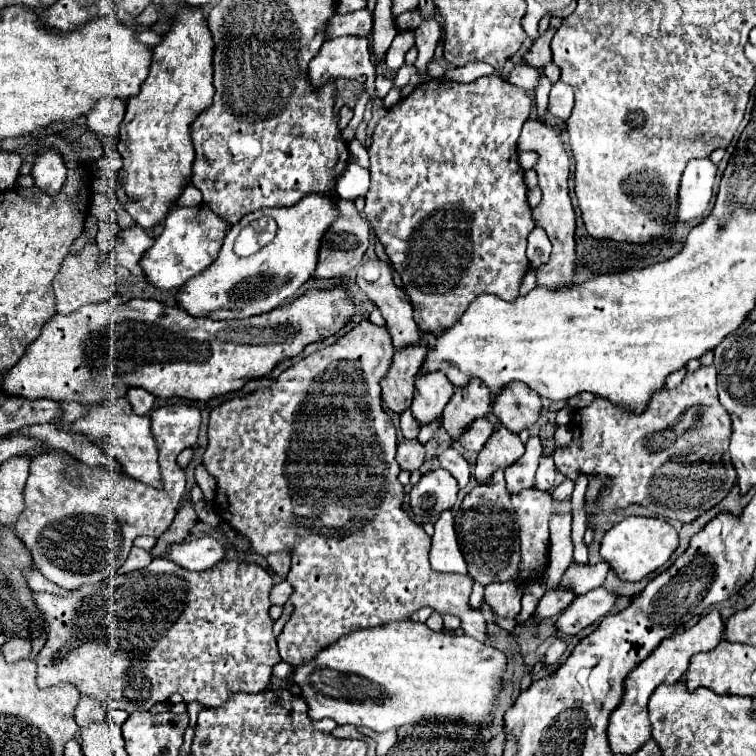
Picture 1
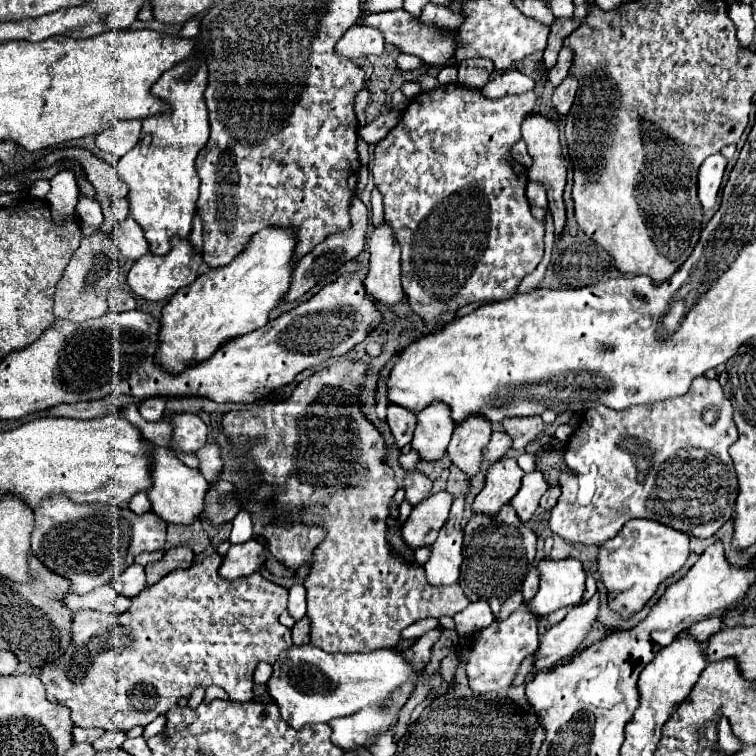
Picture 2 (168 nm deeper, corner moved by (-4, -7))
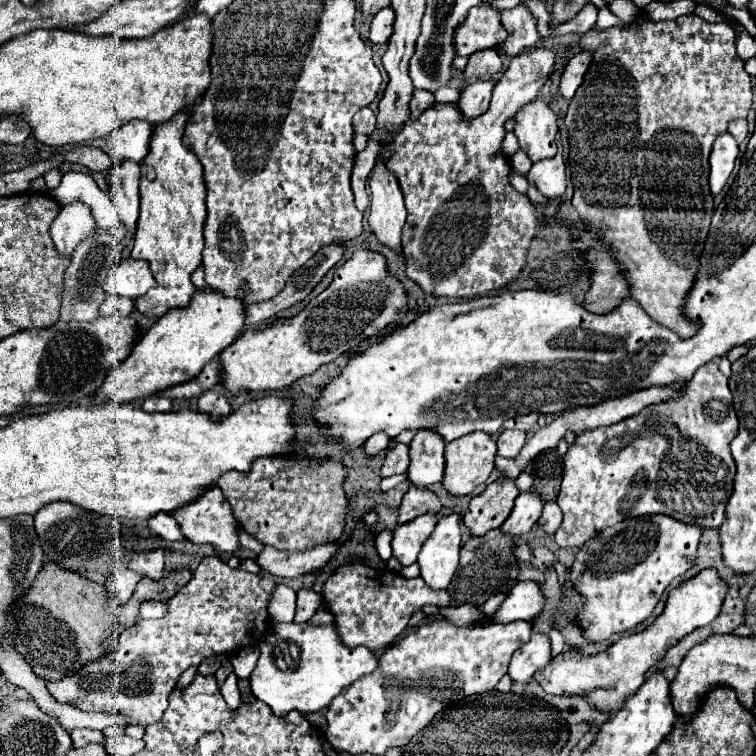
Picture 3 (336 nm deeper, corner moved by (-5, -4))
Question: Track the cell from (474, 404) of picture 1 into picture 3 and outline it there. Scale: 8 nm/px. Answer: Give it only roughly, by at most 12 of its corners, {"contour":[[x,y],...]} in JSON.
{"contour":[[485,433],[451,441],[441,481],[455,497],[491,475],[495,439]]}

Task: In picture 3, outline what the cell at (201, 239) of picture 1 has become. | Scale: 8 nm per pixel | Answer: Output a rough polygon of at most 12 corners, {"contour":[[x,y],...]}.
{"contour":[[115,263],[103,291],[135,299],[155,287],[149,263]]}

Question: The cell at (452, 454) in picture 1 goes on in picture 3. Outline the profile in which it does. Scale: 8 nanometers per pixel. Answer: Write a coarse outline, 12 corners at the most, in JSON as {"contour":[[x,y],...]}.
{"contour":[[443,517],[419,551],[421,577],[445,589],[459,565],[459,517]]}

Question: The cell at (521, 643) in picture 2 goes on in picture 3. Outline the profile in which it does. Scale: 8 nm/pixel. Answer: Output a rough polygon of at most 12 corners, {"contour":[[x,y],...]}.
{"contour":[[527,621],[423,623],[329,703],[337,751],[407,747],[491,691]]}

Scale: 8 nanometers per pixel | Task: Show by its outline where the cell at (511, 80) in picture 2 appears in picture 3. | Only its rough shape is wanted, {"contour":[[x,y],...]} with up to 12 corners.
{"contour":[[475,81],[457,101],[465,119],[483,115],[489,107],[491,81]]}

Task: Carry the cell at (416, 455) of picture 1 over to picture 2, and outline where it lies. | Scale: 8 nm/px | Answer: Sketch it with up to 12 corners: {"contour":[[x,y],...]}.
{"contour":[[408,470],[404,476],[406,500],[414,506],[430,494],[432,480]]}

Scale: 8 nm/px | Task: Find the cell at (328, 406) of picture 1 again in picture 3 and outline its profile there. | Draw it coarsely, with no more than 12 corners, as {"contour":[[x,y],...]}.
{"contour":[[361,563],[325,583],[347,647],[387,649],[447,591]]}

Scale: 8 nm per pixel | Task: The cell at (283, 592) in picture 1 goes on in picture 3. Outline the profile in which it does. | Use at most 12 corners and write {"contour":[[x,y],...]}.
{"contour":[[311,589],[297,591],[297,623],[307,623],[321,605]]}

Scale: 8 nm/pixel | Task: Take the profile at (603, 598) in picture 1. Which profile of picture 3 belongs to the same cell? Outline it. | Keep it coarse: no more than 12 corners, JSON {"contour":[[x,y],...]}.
{"contour":[[533,633],[513,653],[507,673],[529,683],[549,663],[549,637]]}

